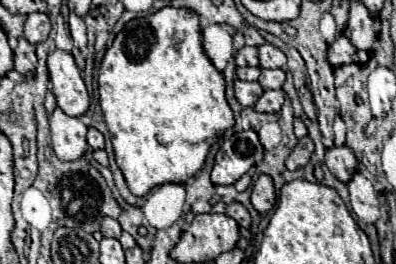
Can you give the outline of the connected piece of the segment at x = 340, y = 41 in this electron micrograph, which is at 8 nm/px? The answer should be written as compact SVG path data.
M339 34L335 38L335 42L329 44L329 62L331 62L331 66L341 66L341 64L353 62L353 54L355 54L355 46L351 44L351 40L345 34Z

